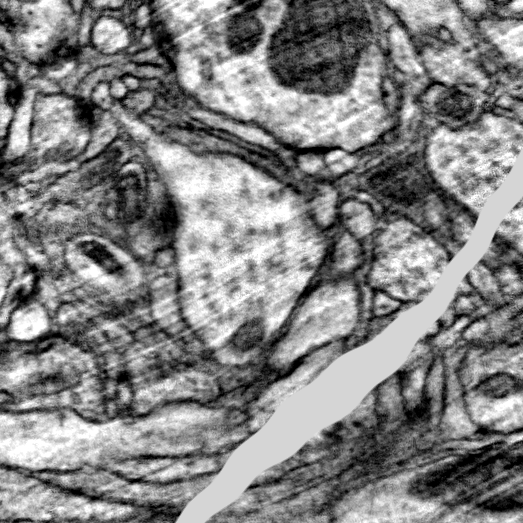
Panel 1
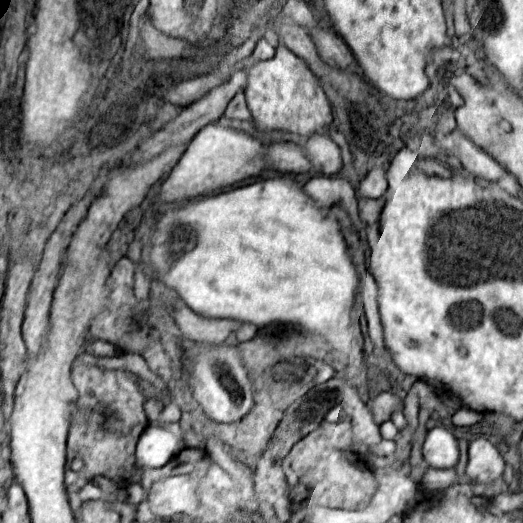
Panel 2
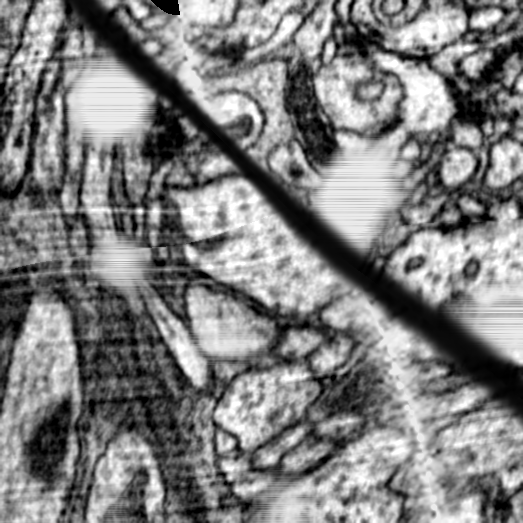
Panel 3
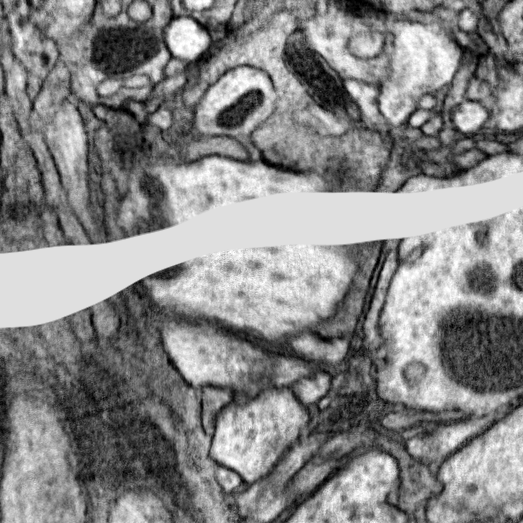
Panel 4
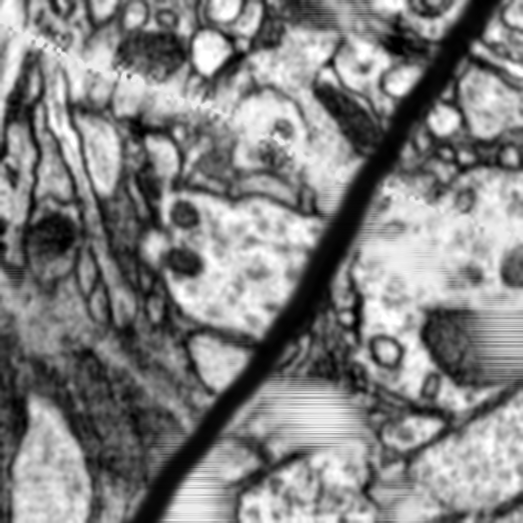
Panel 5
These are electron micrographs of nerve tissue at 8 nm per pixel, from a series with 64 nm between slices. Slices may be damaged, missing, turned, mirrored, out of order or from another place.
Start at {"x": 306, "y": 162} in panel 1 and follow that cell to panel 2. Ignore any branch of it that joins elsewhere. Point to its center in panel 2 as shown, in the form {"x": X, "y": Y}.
{"x": 371, "y": 209}

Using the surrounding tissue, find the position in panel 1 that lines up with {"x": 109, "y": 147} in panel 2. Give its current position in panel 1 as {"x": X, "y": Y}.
{"x": 352, "y": 451}

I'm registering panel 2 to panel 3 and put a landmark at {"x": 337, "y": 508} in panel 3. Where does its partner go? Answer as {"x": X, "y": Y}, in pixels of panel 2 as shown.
{"x": 386, "y": 18}

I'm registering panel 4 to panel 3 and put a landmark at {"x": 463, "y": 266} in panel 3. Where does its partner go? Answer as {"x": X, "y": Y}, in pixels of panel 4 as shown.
{"x": 474, "y": 239}

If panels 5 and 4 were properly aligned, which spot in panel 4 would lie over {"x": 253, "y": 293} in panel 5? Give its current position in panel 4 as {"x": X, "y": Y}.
{"x": 220, "y": 283}

